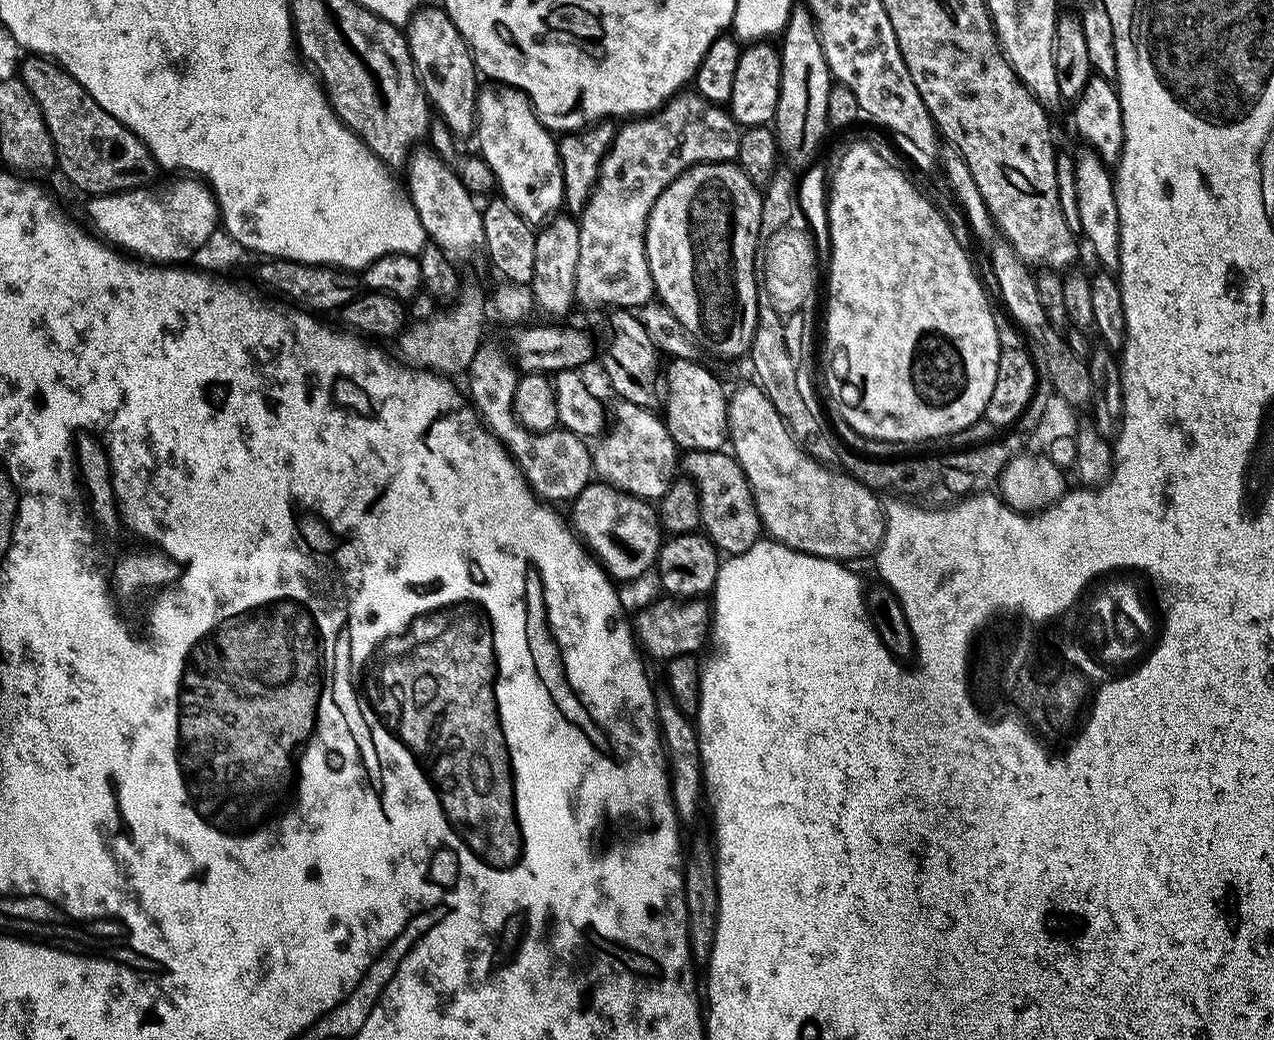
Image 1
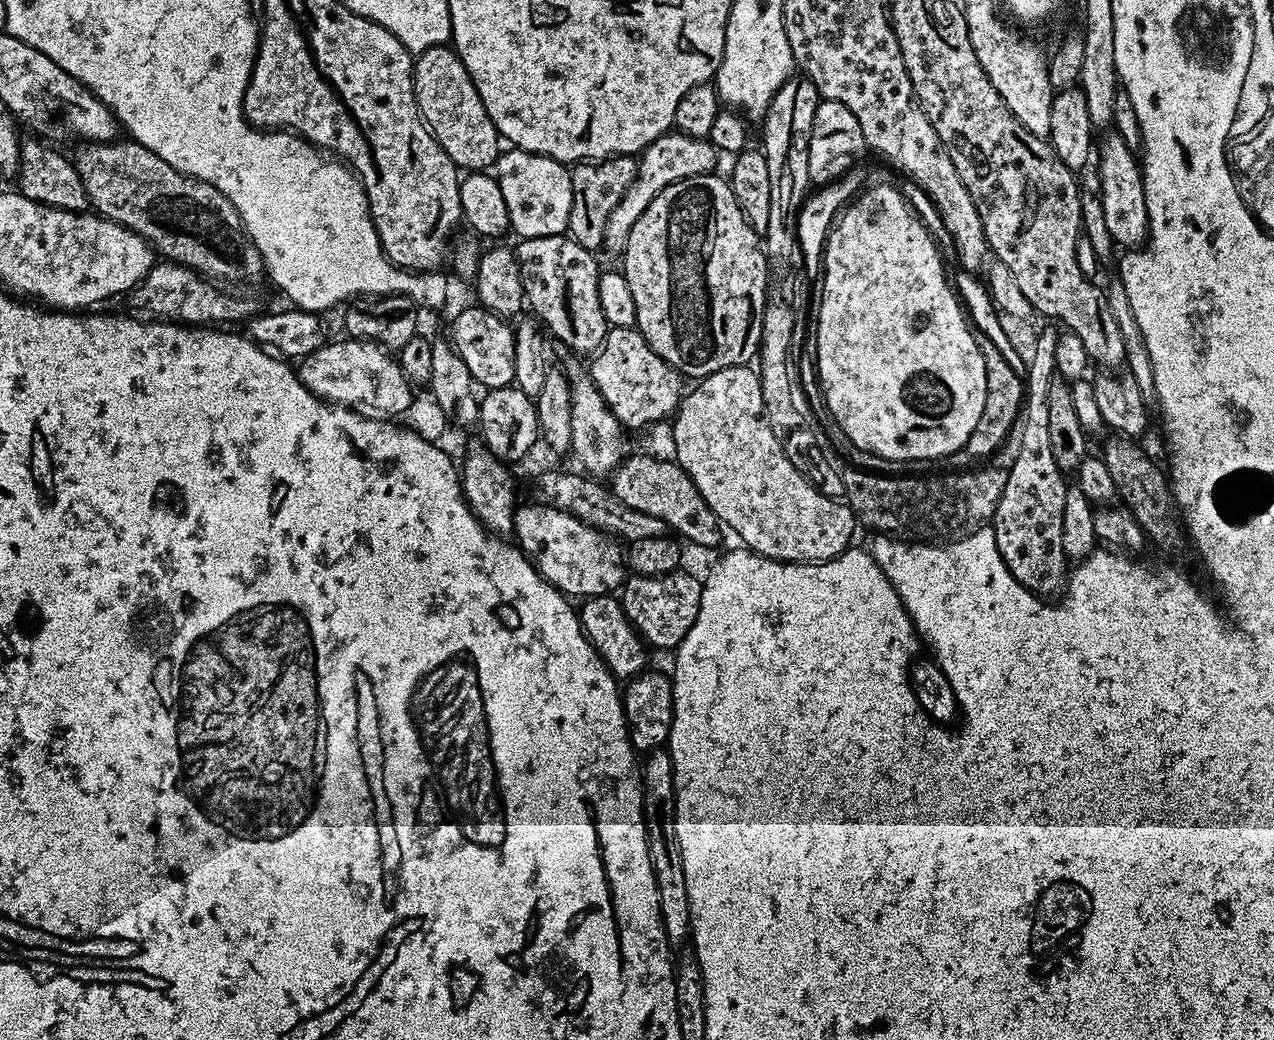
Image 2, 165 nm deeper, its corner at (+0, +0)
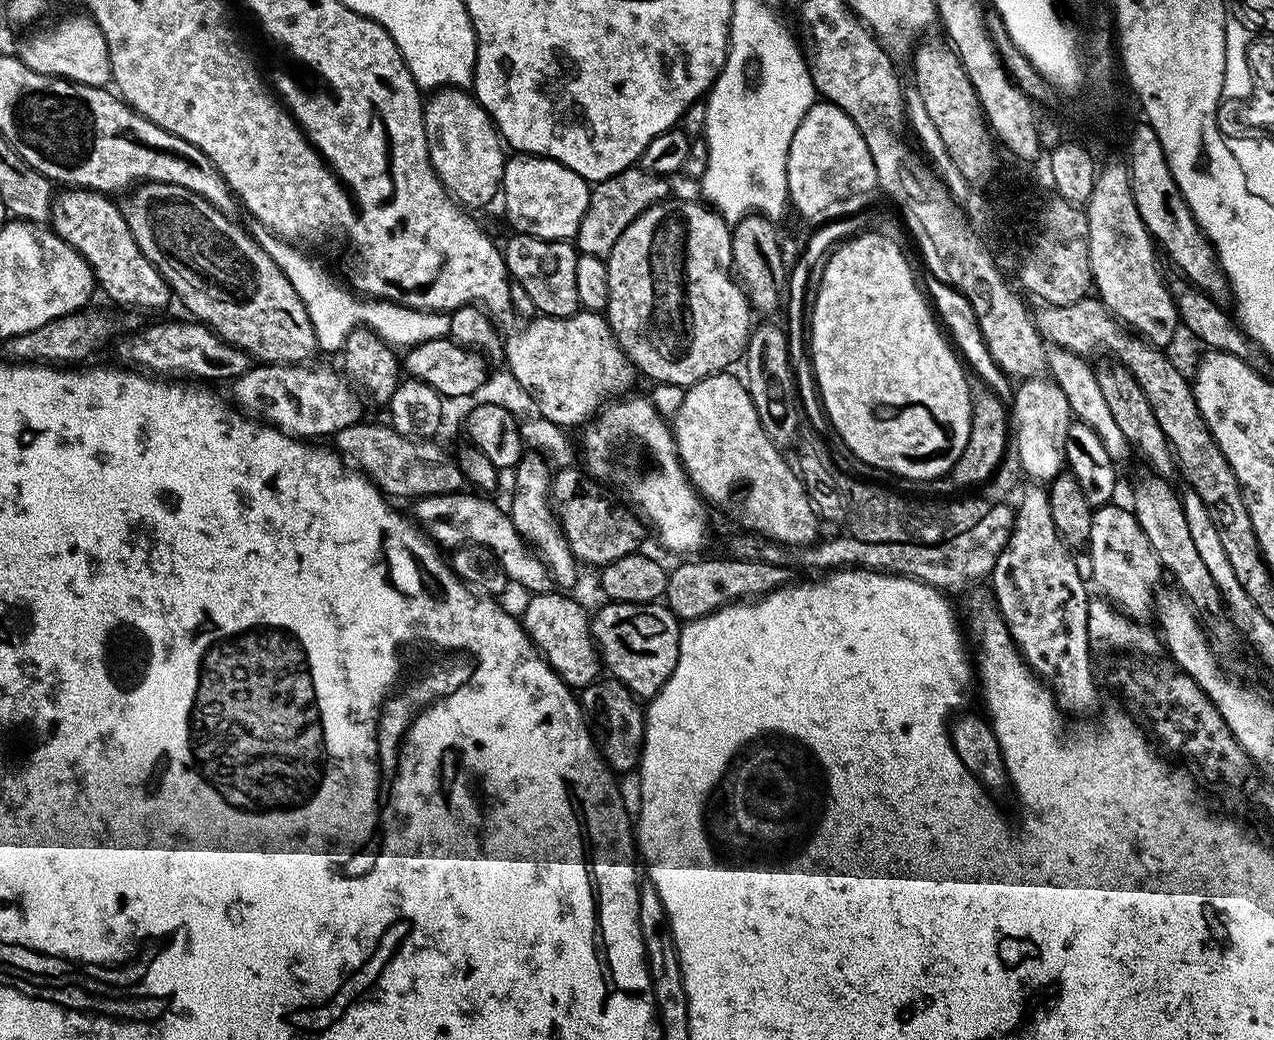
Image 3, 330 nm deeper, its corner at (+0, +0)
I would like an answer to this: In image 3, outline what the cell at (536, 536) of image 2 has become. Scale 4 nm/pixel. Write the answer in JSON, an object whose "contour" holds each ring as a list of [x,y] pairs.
{"contour":[[[461,490],[442,493],[441,496],[421,496],[414,505],[416,505],[415,523],[419,524],[425,536],[435,541],[441,549],[455,550],[467,543],[480,544],[495,554],[502,570],[506,570],[509,581],[515,587],[517,584],[518,587],[525,588],[525,593],[528,594],[549,591],[548,565],[533,551],[528,541],[520,536],[509,513],[503,507],[500,509],[492,498]]]}

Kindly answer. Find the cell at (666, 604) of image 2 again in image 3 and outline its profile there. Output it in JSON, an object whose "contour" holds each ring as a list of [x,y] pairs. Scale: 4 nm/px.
{"contour":[[[607,602],[590,616],[592,638],[607,675],[621,680],[638,698],[651,698],[670,678],[678,662],[681,621],[663,602]]]}

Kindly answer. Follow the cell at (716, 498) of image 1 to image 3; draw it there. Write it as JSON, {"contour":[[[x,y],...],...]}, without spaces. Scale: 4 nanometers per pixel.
{"contour":[[[561,467],[551,477],[552,511],[558,517],[569,548],[577,561],[584,563],[585,560],[588,563],[585,565],[588,566],[613,564],[618,558],[637,551],[636,539],[646,532],[645,525],[639,515],[633,514],[627,507],[619,508],[618,505],[611,504],[606,497],[600,496],[601,485],[581,469],[580,473],[577,468]]]}

